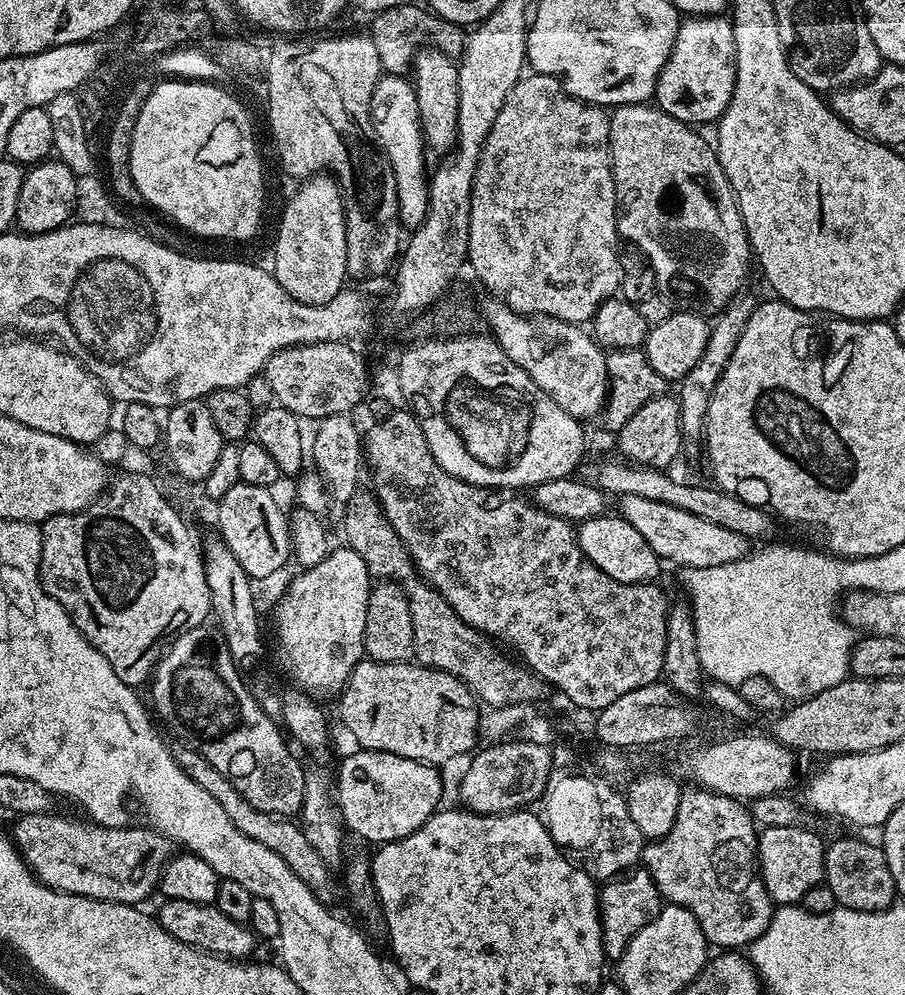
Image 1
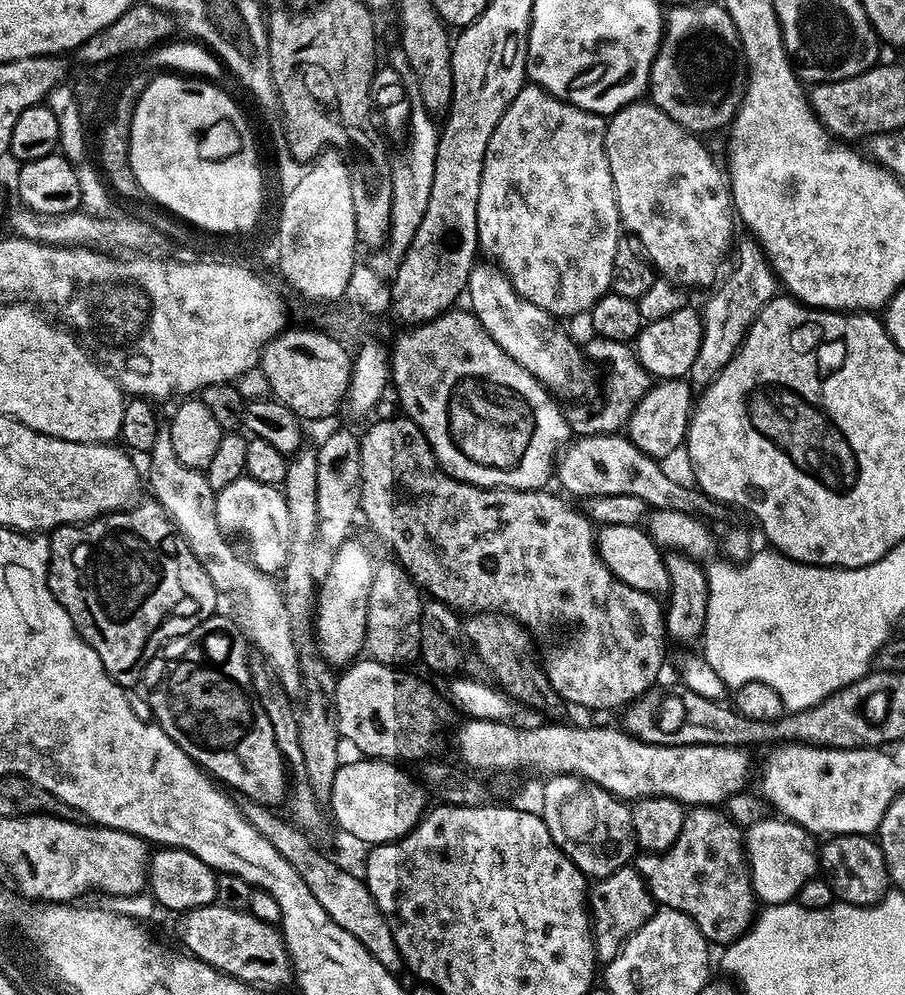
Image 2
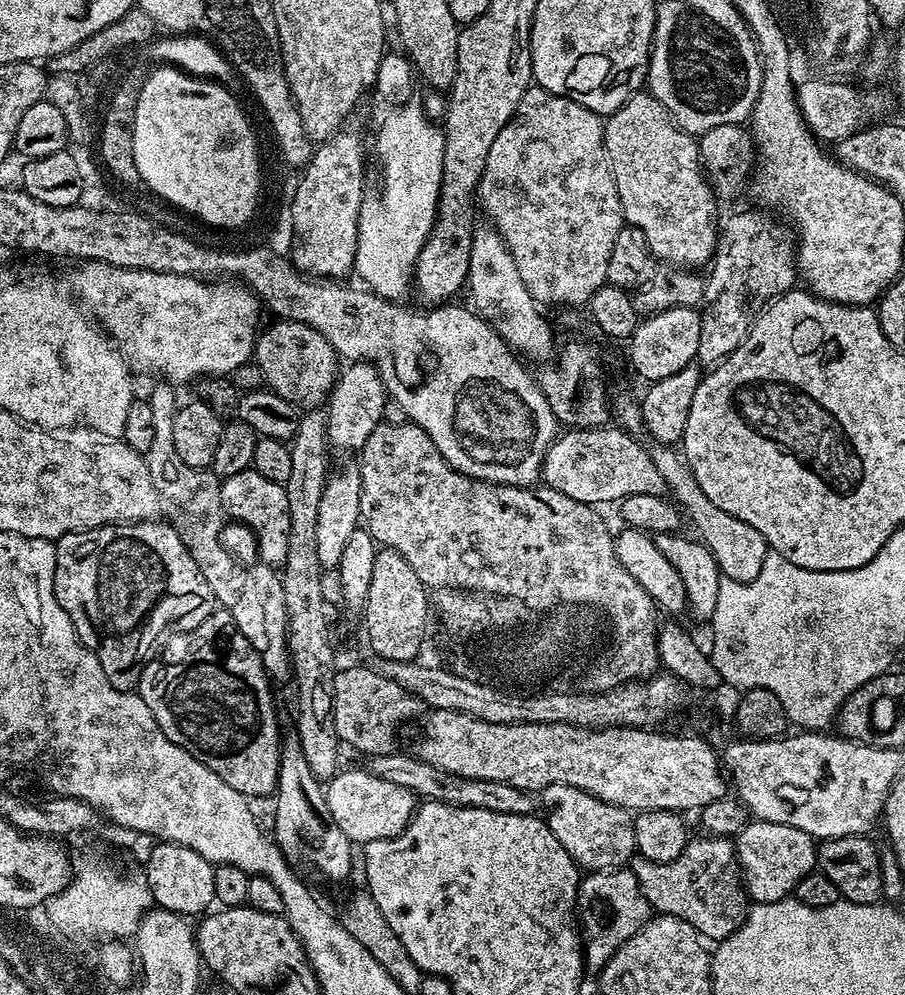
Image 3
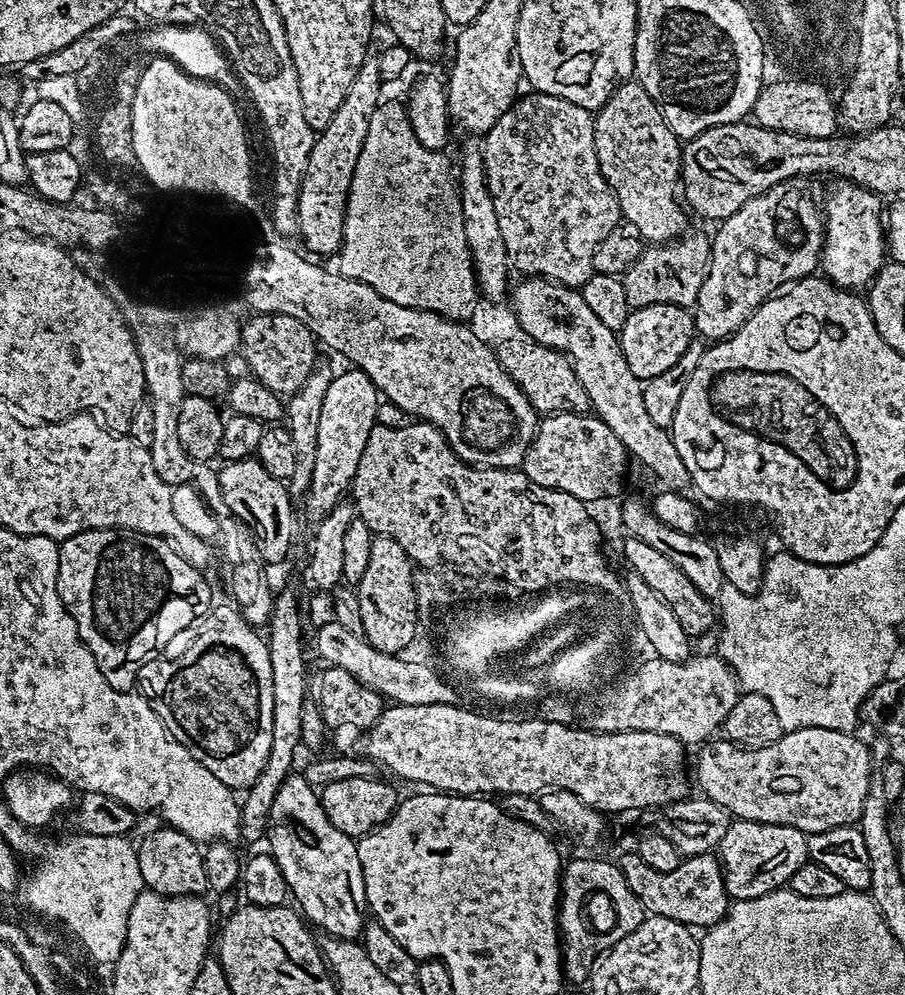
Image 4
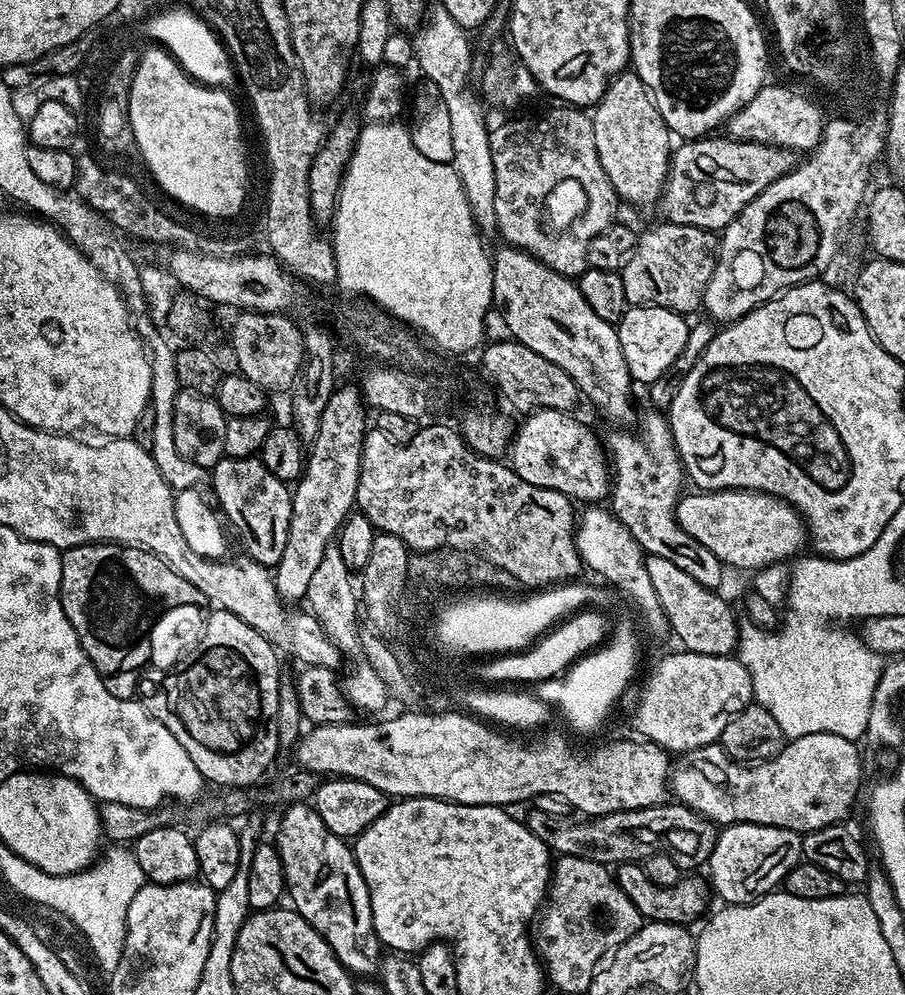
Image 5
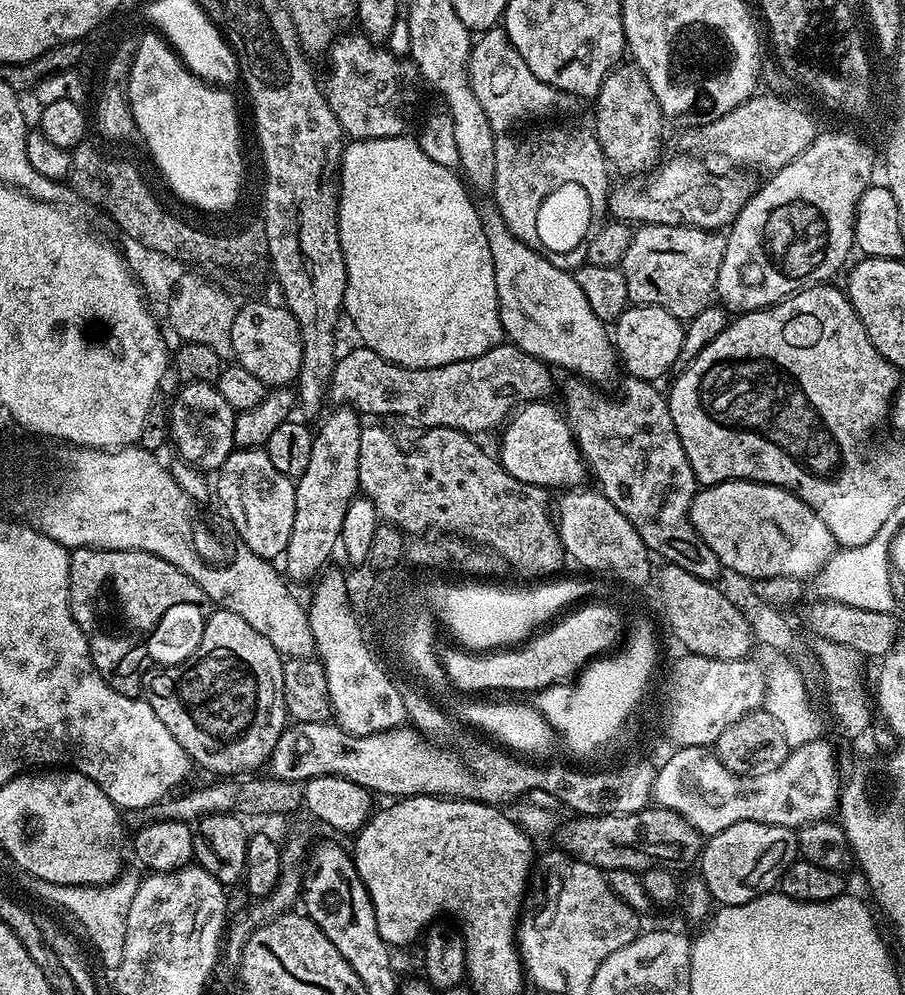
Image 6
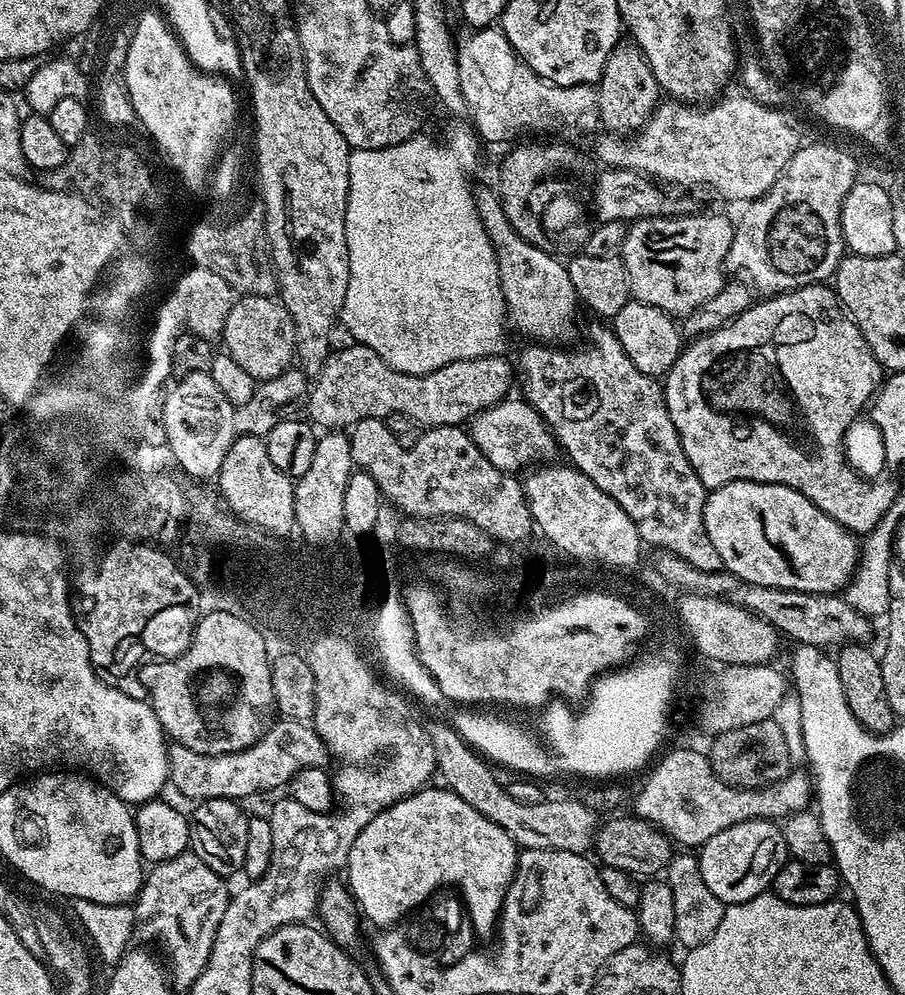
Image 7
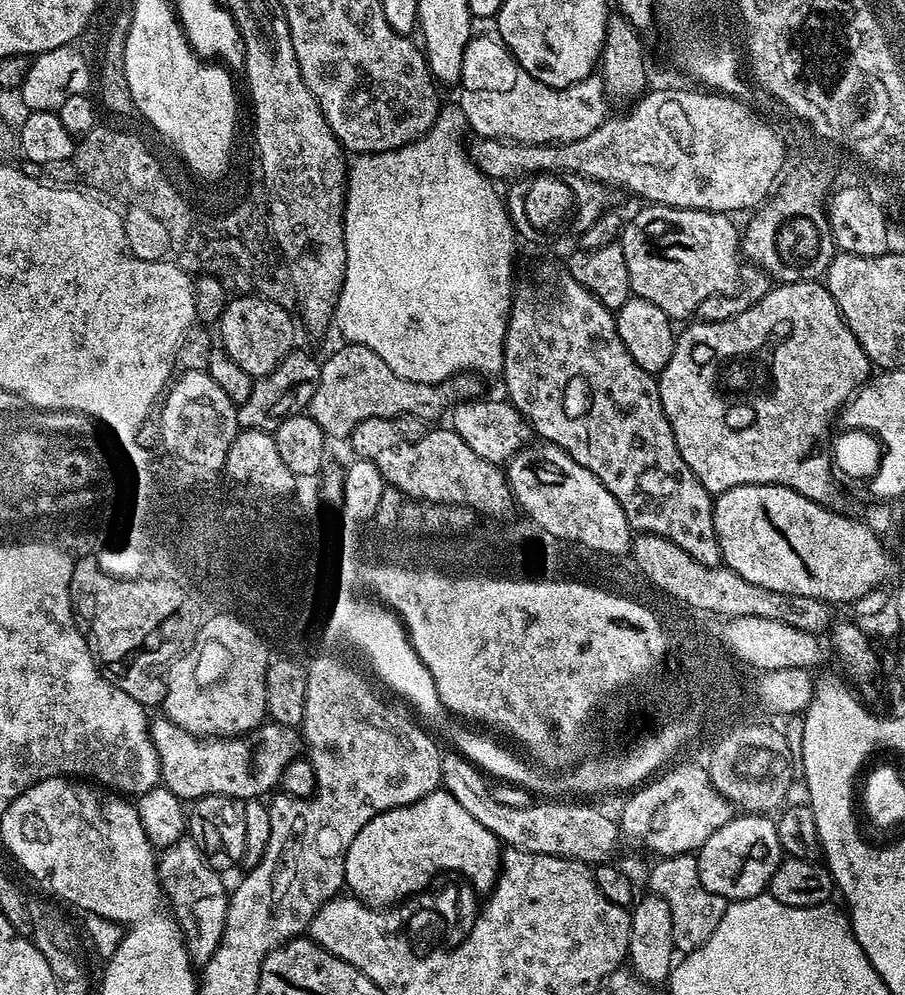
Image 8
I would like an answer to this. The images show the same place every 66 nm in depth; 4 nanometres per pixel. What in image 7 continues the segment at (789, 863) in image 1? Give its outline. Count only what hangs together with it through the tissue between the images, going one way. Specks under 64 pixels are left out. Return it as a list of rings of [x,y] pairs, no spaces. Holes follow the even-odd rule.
[[[747,820],[730,826],[699,849],[698,859],[706,886],[724,905],[741,904],[771,889],[778,870],[790,859],[783,827],[770,820]]]

